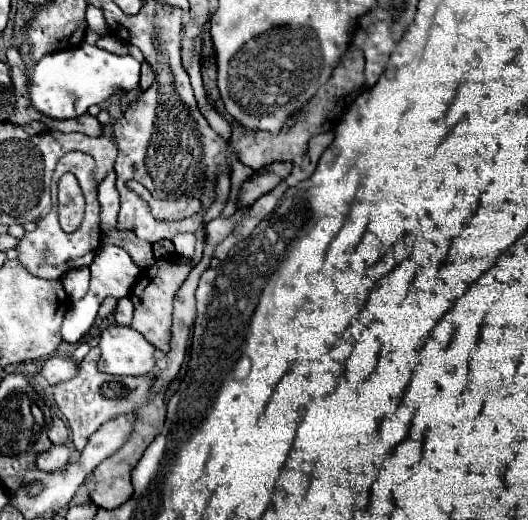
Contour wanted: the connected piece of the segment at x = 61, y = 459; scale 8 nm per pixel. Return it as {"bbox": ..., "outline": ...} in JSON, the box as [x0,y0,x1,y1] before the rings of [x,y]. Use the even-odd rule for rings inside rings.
{"bbox":[37,444,69,472],"outline":[[[55,444],[37,456],[37,468],[47,472],[59,470],[67,464],[67,460],[69,460],[69,448],[65,444]]]}

